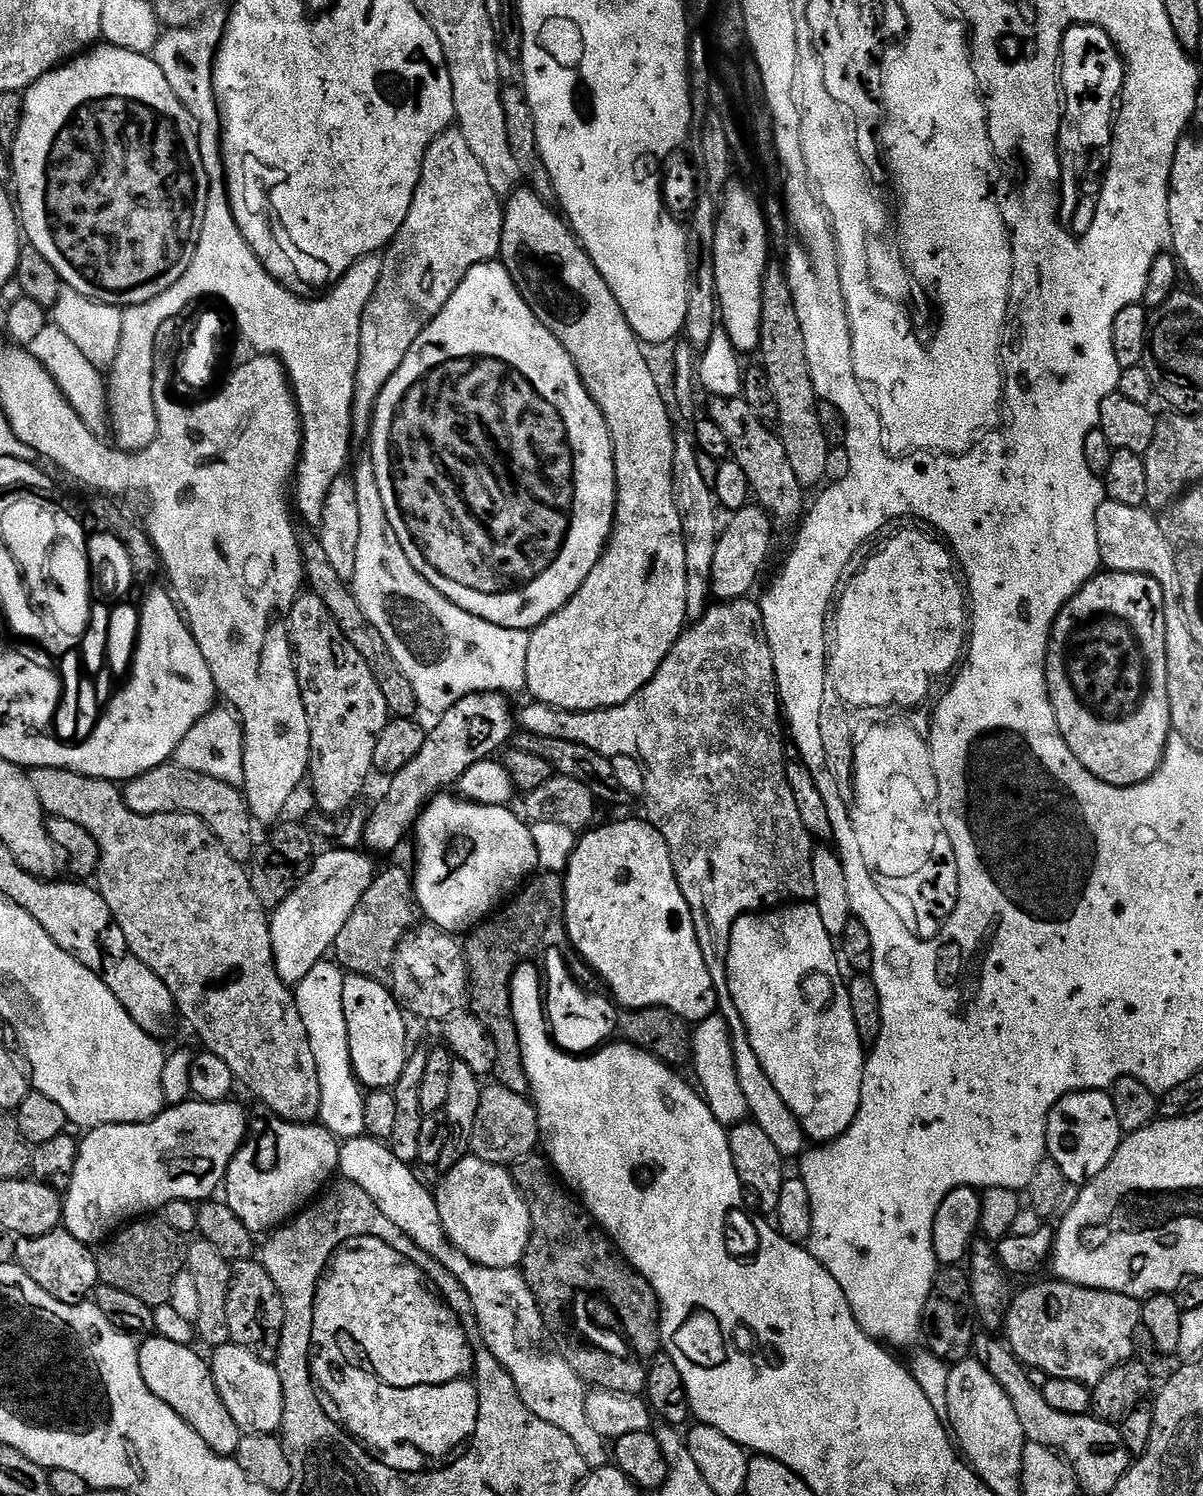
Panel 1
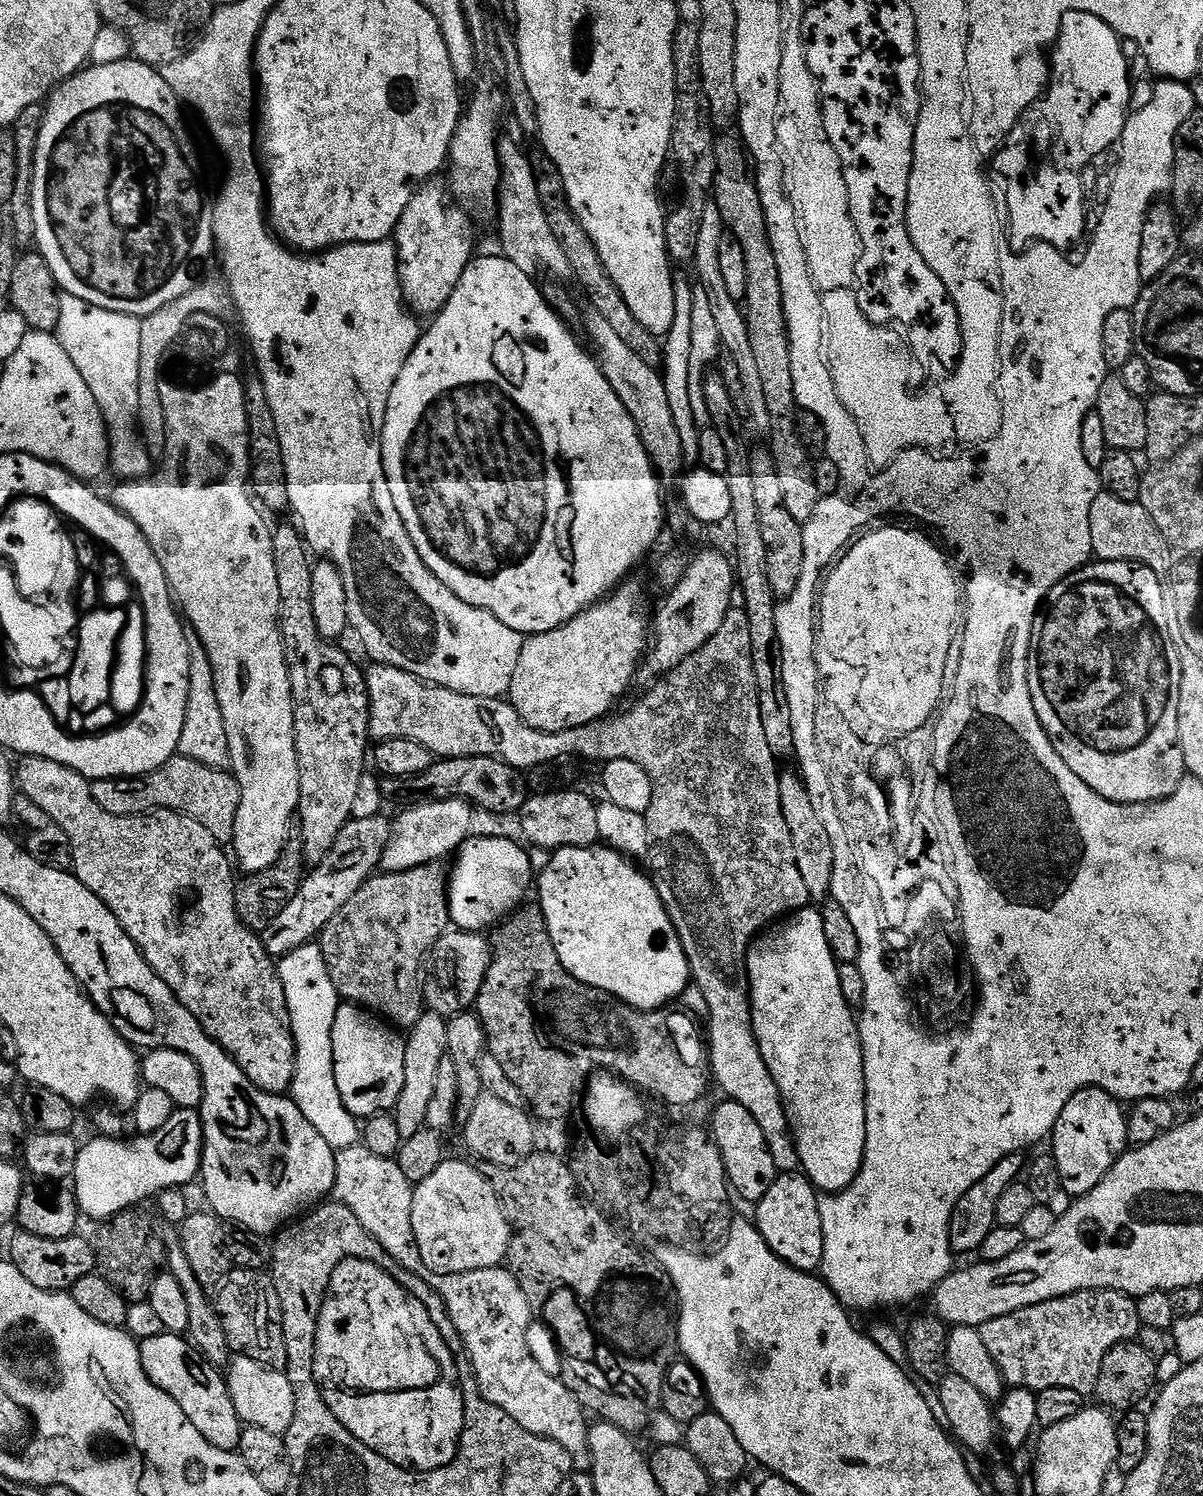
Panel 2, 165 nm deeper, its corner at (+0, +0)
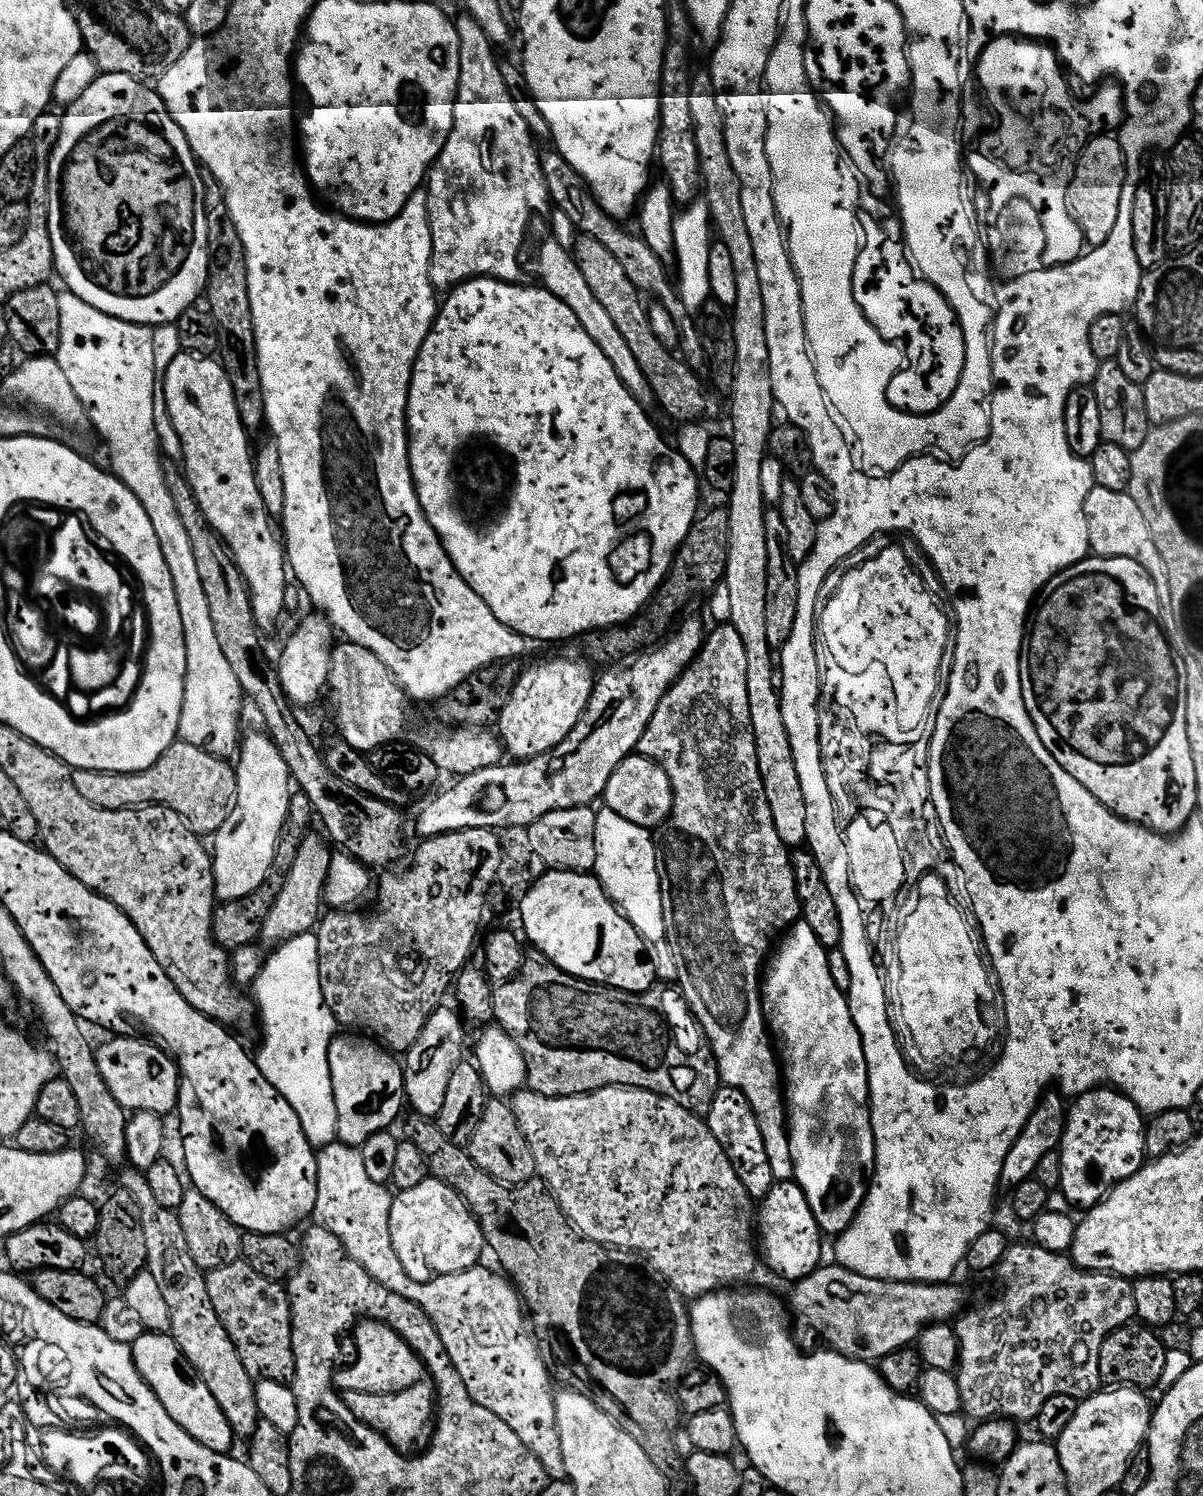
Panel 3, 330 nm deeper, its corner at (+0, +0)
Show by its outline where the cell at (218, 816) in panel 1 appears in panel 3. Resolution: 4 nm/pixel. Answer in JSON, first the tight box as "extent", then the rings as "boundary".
{"extent":[72,742,236,838],"boundary":[[[177,742],[150,766],[150,770],[141,772],[91,772],[75,769],[72,781],[78,794],[102,810],[126,810],[140,808],[143,804],[161,804],[174,814],[178,814],[201,838],[215,837],[216,831],[230,818],[236,804],[235,767],[229,761],[220,760],[198,746]]]}

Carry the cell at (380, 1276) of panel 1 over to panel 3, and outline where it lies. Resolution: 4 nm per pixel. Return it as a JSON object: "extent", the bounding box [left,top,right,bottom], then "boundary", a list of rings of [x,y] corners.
{"extent":[336,1319,426,1394],"boundary":[[[361,1319],[354,1329],[356,1361],[336,1374],[336,1387],[341,1393],[398,1394],[410,1386],[425,1383],[426,1369],[413,1348],[390,1326],[376,1320]]]}

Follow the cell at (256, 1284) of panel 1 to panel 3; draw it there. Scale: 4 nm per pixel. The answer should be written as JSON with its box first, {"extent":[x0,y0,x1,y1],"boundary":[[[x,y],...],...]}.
{"extent":[207,1263,294,1385],"boundary":[[[246,1263],[222,1266],[207,1273],[210,1302],[230,1334],[230,1342],[242,1358],[242,1366],[253,1380],[269,1380],[291,1385],[294,1378],[294,1350],[292,1349],[292,1311],[283,1283],[262,1278],[258,1270]]]}

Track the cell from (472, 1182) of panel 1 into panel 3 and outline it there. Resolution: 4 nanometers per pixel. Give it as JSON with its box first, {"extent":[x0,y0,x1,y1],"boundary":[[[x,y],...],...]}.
{"extent":[390,1178,486,1282],"boundary":[[[435,1178],[424,1180],[422,1186],[414,1186],[414,1190],[397,1191],[393,1195],[390,1206],[390,1238],[394,1241],[398,1262],[402,1262],[406,1274],[418,1282],[447,1278],[450,1274],[477,1267],[481,1263],[480,1255],[485,1255],[486,1252],[484,1235],[476,1221],[476,1215],[449,1184]]]}

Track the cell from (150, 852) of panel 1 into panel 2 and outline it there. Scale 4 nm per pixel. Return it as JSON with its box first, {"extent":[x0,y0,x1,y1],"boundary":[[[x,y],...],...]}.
{"extent":[14,756,296,1093],"boundary":[[[25,756],[19,763],[14,768],[19,791],[26,798],[30,798],[30,802],[42,806],[42,810],[46,810],[46,814],[50,814],[50,818],[54,818],[54,822],[58,822],[58,826],[62,826],[62,830],[66,830],[72,843],[71,871],[84,883],[86,890],[93,892],[107,906],[110,914],[114,914],[114,918],[118,918],[122,930],[126,930],[126,934],[138,946],[138,950],[146,958],[146,962],[154,970],[154,974],[158,974],[158,978],[162,978],[162,982],[166,982],[166,986],[170,986],[170,990],[178,998],[178,1002],[182,1002],[182,1006],[186,1006],[186,1010],[190,1010],[190,1014],[194,1014],[194,1018],[198,1018],[202,1030],[206,1030],[208,1037],[214,1042],[218,1042],[218,1046],[222,1046],[222,1050],[226,1050],[226,1054],[230,1054],[230,1058],[234,1058],[234,1062],[242,1070],[242,1074],[246,1074],[246,1078],[250,1078],[250,1082],[254,1082],[254,1086],[258,1086],[263,1092],[287,1093],[291,1089],[292,1079],[296,1073],[296,1043],[292,1037],[290,1010],[286,1006],[286,994],[282,990],[278,964],[275,959],[269,957],[259,935],[251,928],[247,928],[238,918],[236,909],[238,876],[234,871],[234,864],[229,853],[217,842],[214,834],[210,834],[210,830],[206,830],[206,826],[202,826],[202,822],[194,822],[194,818],[185,816],[182,812],[153,810],[142,816],[106,814],[106,810],[102,810],[102,806],[98,806],[98,802],[94,802],[92,785],[88,777],[83,776],[80,772],[62,766],[58,762],[50,762],[50,758],[38,758],[37,756]]]}

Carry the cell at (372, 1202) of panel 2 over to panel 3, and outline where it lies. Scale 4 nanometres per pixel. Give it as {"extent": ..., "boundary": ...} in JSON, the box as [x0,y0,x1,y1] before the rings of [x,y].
{"extent":[314,1142,566,1480],"boundary":[[[339,1142],[327,1144],[317,1151],[316,1161],[318,1202],[314,1216],[320,1219],[317,1220],[319,1227],[330,1230],[330,1234],[340,1239],[349,1258],[358,1262],[374,1282],[426,1310],[434,1330],[438,1330],[438,1338],[442,1338],[448,1363],[462,1374],[470,1398],[474,1398],[478,1406],[486,1406],[490,1414],[498,1414],[498,1418],[522,1438],[538,1462],[542,1462],[552,1480],[565,1479],[566,1458],[562,1458],[562,1438],[558,1434],[556,1392],[548,1377],[548,1368],[536,1349],[537,1341],[529,1325],[528,1328],[524,1325],[526,1312],[515,1287],[499,1271],[491,1272],[485,1266],[426,1282],[410,1278],[402,1262],[398,1262],[394,1241],[390,1238],[393,1193],[368,1177],[359,1148]]]}

